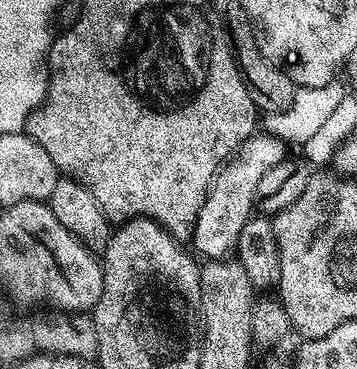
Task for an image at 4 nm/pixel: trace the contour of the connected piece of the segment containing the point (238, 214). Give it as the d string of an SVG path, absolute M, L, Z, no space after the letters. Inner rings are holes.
M256 132L246 138L238 150L223 163L197 216L193 235L196 255L204 254L204 259L219 260L236 249L241 228L253 217L254 210L251 209L254 208L255 202L257 203L257 183L261 181L261 176L265 176L265 172L269 172L269 168L273 168L273 164L281 164L284 158L288 157L287 149L288 143L278 135Z

